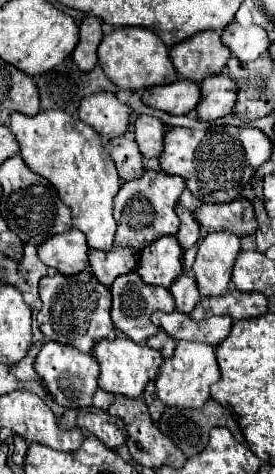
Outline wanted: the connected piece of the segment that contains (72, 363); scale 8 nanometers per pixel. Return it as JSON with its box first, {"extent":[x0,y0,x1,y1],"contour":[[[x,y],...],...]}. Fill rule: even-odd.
{"extent":[34,342,98,408],"contour":[[[46,342],[34,362],[38,376],[42,378],[46,390],[52,394],[54,402],[64,408],[82,408],[92,404],[92,396],[98,388],[98,362],[92,354],[82,354],[74,346],[66,346],[60,342]]]}

